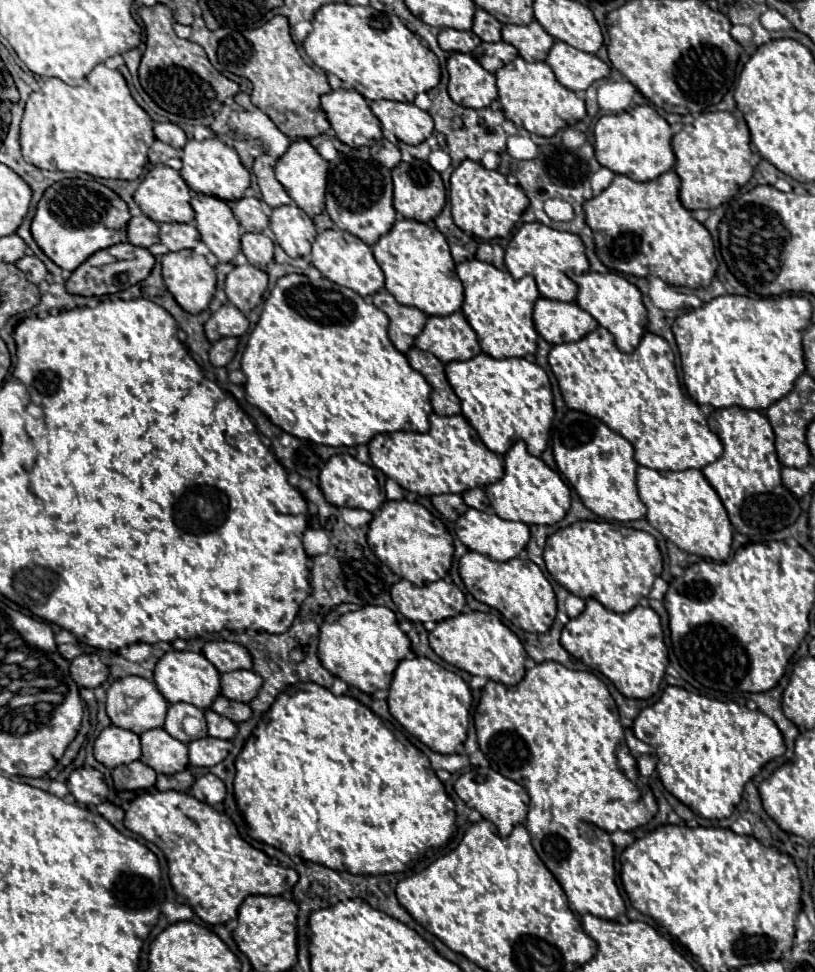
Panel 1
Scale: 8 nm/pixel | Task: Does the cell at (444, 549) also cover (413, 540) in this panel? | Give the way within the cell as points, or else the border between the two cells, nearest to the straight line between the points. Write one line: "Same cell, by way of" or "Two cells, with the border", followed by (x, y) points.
Same cell, by way of (431, 543)

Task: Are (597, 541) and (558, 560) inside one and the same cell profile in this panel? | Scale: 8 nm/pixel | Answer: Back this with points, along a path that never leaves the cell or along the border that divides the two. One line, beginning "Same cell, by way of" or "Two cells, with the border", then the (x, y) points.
Same cell, by way of (589, 555), (575, 551), (559, 550)

